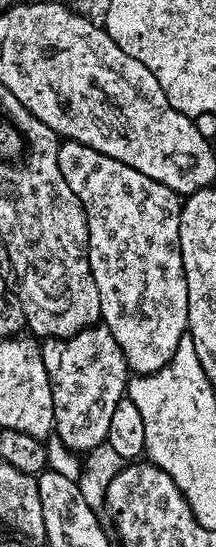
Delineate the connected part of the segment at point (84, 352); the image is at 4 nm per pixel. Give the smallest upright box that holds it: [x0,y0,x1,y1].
[43,324,130,452]

